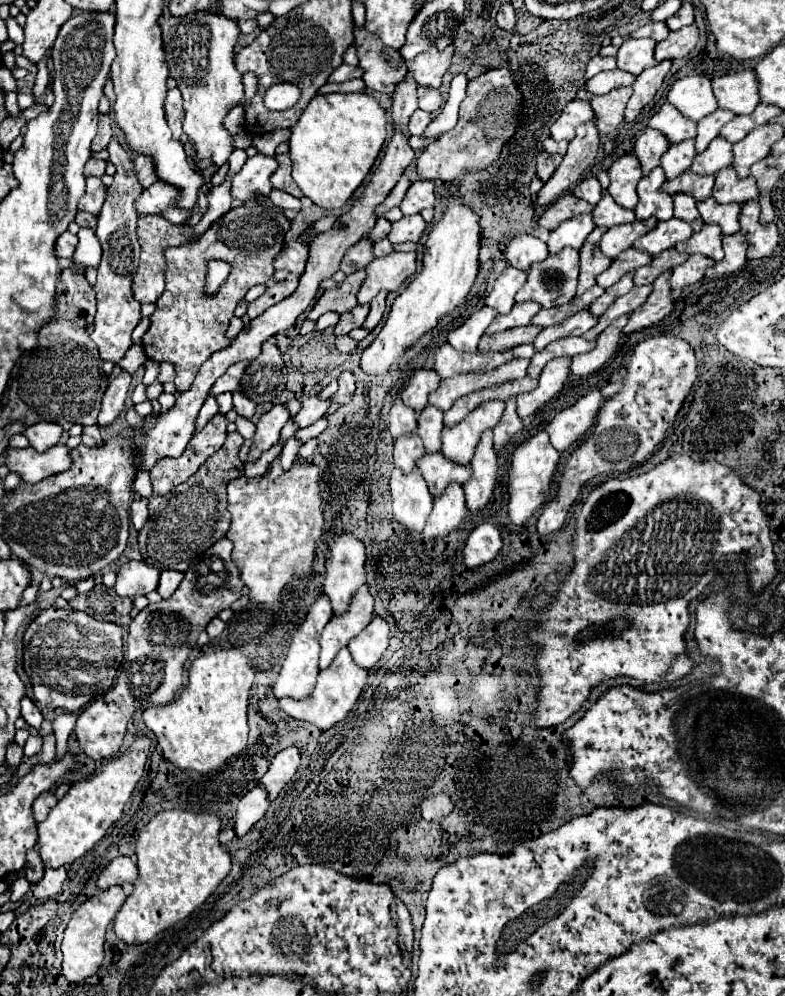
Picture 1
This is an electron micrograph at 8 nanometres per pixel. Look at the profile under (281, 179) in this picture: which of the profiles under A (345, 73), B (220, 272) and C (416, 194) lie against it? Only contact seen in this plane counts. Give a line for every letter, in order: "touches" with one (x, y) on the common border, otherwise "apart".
A: apart
B: apart
C: apart

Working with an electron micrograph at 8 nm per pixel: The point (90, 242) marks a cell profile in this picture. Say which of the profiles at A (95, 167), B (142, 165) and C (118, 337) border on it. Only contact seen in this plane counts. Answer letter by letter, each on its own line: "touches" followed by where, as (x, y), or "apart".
A: apart
B: apart
C: touches (100, 246)

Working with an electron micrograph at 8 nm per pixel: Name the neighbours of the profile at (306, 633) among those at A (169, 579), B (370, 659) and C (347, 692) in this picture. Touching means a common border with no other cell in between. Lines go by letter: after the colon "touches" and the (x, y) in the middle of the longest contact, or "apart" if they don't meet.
A: apart
B: apart
C: touches (307, 696)

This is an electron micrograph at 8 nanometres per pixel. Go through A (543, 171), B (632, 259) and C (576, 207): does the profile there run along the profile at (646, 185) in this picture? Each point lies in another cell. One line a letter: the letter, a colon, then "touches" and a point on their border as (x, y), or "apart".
A: apart
B: apart
C: apart

